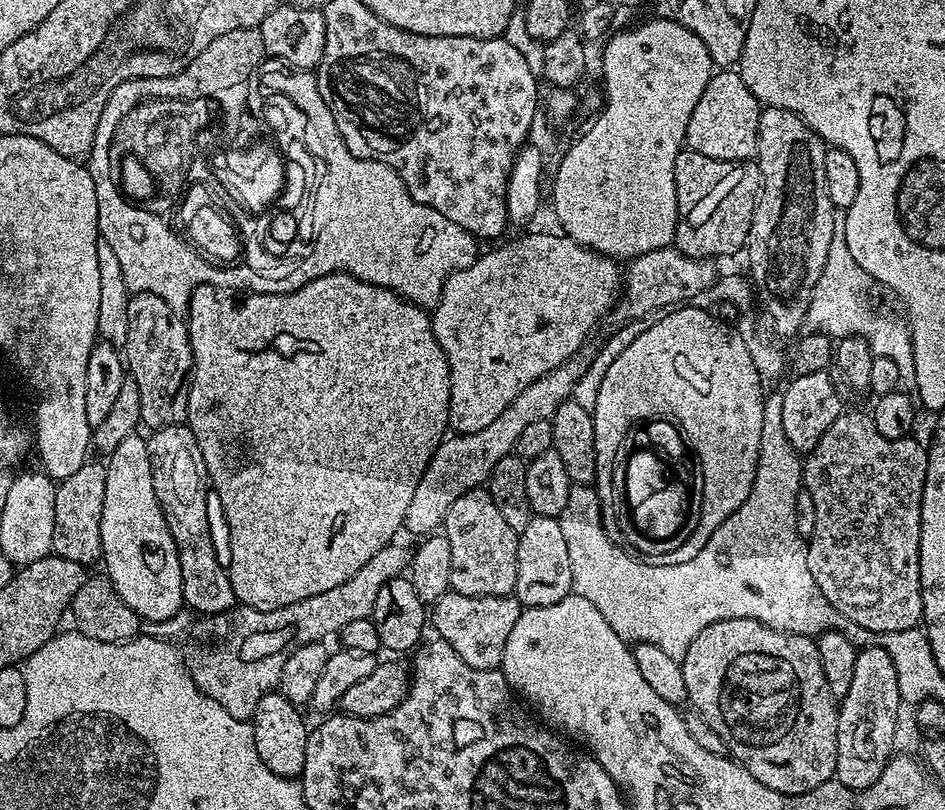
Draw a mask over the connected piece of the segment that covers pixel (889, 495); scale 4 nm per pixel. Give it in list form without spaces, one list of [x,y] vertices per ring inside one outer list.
[[[841,411],[838,418],[830,425],[830,430],[822,434],[822,442],[814,446],[814,450],[807,453],[802,464],[803,491],[814,498],[814,514],[818,522],[814,522],[814,534],[807,537],[808,561],[810,574],[814,574],[814,582],[818,582],[818,590],[826,594],[826,602],[834,606],[850,624],[857,624],[868,631],[869,634],[883,634],[885,632],[901,632],[911,628],[921,627],[924,619],[924,603],[922,602],[922,578],[920,577],[920,527],[922,526],[922,490],[926,486],[926,470],[928,469],[928,449],[916,438],[882,438],[878,434],[878,426],[874,426],[871,415],[864,412]]]

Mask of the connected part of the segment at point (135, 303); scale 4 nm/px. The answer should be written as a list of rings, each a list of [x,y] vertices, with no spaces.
[[[138,292],[129,295],[122,356],[130,378],[138,386],[138,399],[142,401],[141,425],[155,430],[185,423],[192,374],[192,347],[185,317],[166,306],[158,294]]]

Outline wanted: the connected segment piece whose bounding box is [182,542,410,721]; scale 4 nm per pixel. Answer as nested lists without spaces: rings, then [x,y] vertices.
[[[393,542],[378,550],[378,554],[374,554],[374,558],[370,558],[370,562],[366,562],[366,566],[362,566],[362,570],[354,574],[354,578],[342,582],[342,586],[334,586],[322,594],[314,594],[314,598],[302,598],[302,602],[282,606],[282,610],[254,610],[237,606],[229,612],[200,618],[190,632],[192,645],[189,646],[188,653],[183,653],[184,666],[196,685],[210,698],[214,698],[218,706],[230,710],[234,718],[251,721],[258,702],[262,702],[264,695],[279,685],[282,666],[286,666],[286,658],[294,654],[298,646],[327,641],[327,636],[335,637],[346,626],[350,626],[350,622],[369,619],[374,610],[374,602],[378,602],[378,593],[382,586],[386,586],[386,582],[396,576],[405,575],[409,568],[409,549],[404,549],[400,542]]]

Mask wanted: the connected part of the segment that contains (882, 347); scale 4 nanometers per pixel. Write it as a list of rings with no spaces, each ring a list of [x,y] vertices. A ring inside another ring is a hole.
[[[833,211],[833,238],[830,242],[830,254],[826,258],[826,266],[818,278],[816,288],[812,291],[812,301],[808,307],[807,327],[813,332],[824,332],[837,341],[845,340],[848,336],[861,336],[868,341],[873,356],[890,358],[898,365],[901,381],[915,381],[914,376],[914,346],[912,333],[903,319],[895,320],[884,312],[875,312],[868,308],[864,301],[864,283],[870,278],[854,262],[850,255],[850,246],[846,246],[845,213]]]

